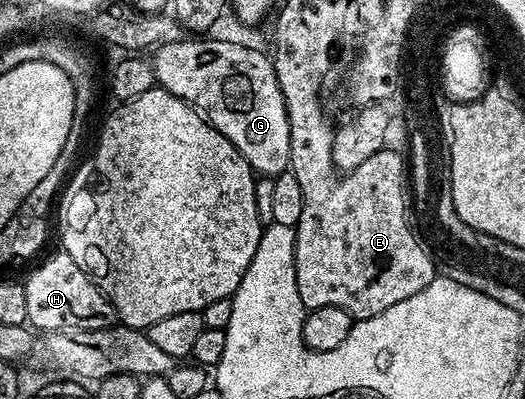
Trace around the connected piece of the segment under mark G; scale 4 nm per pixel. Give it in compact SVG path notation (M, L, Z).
M181 39L157 45L151 54L156 85L206 115L257 174L276 178L289 168L290 119L271 56L240 41Z

